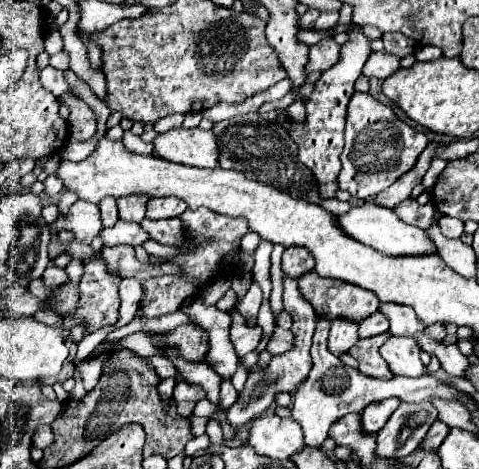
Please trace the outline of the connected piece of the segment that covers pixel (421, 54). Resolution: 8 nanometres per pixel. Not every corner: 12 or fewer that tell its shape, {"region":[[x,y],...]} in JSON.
{"region":[[420,47],[414,55],[418,61],[442,57],[438,47]]}

